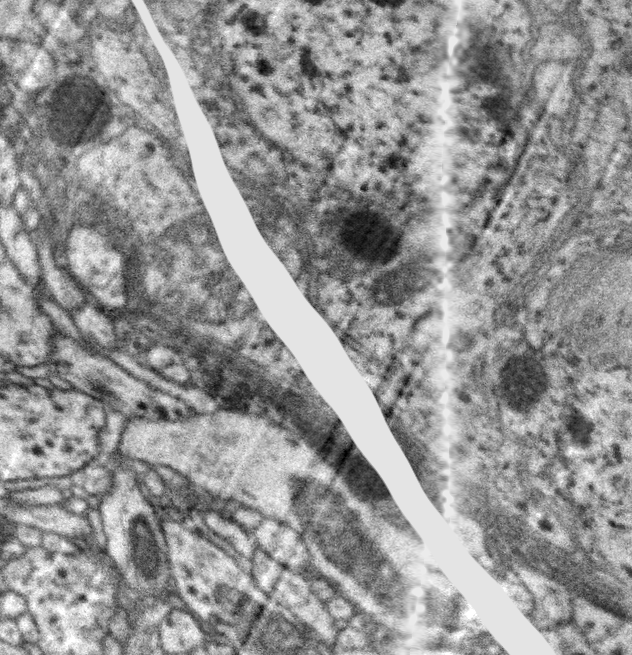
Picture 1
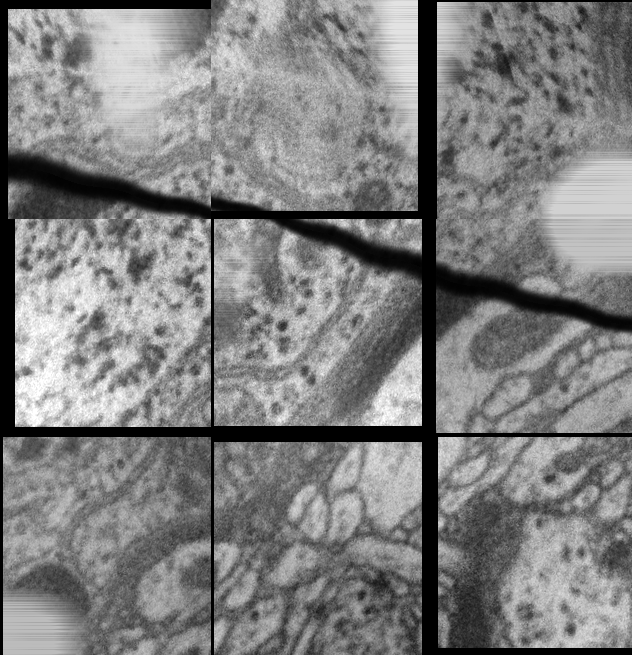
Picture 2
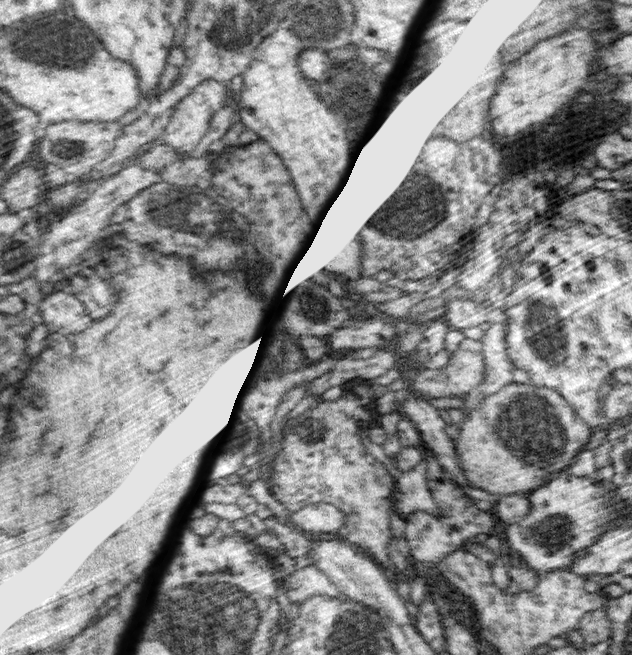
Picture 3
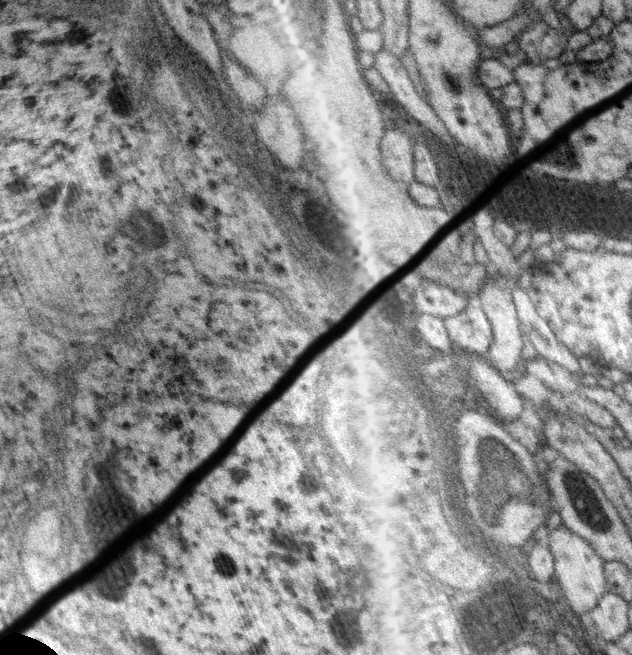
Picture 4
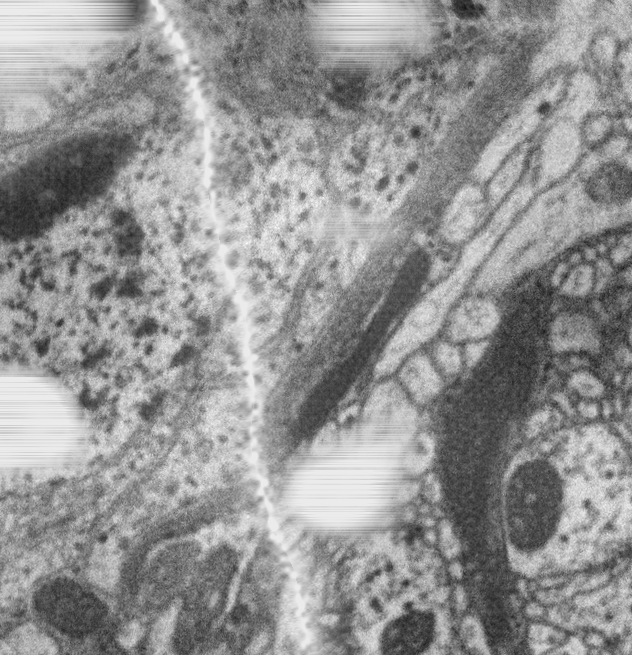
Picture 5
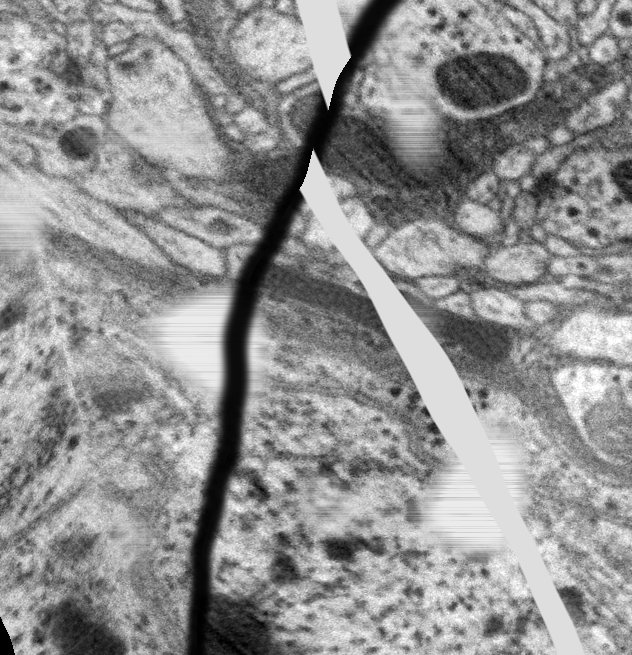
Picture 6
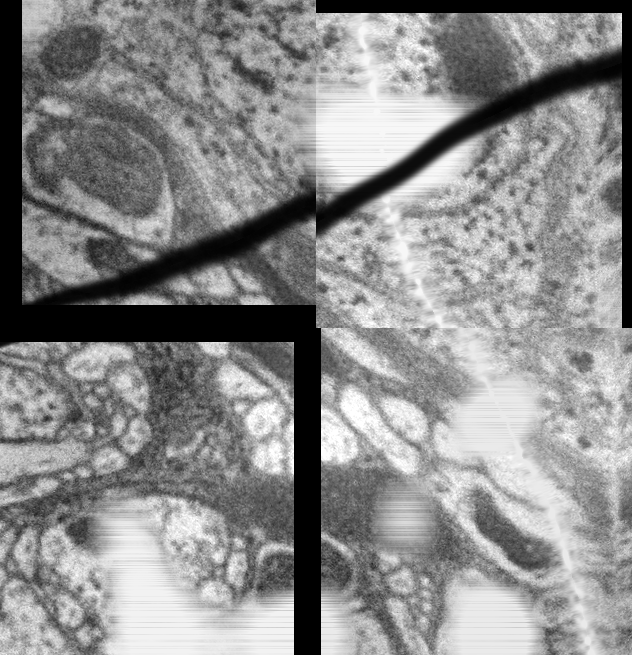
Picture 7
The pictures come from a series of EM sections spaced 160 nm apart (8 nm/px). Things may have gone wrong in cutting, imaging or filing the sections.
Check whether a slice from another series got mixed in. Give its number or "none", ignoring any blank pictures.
3

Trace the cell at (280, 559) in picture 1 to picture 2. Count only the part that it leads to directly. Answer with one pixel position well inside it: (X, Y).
(513, 392)

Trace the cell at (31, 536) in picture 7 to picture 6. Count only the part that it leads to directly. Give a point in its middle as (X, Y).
(554, 36)

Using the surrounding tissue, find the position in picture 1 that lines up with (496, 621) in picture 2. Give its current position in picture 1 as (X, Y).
(73, 546)

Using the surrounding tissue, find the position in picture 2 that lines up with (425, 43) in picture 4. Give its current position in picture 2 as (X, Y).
(618, 395)

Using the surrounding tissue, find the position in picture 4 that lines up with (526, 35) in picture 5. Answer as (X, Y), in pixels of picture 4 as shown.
(132, 41)

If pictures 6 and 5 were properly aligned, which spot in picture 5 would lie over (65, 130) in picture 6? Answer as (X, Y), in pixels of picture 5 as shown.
(617, 84)

